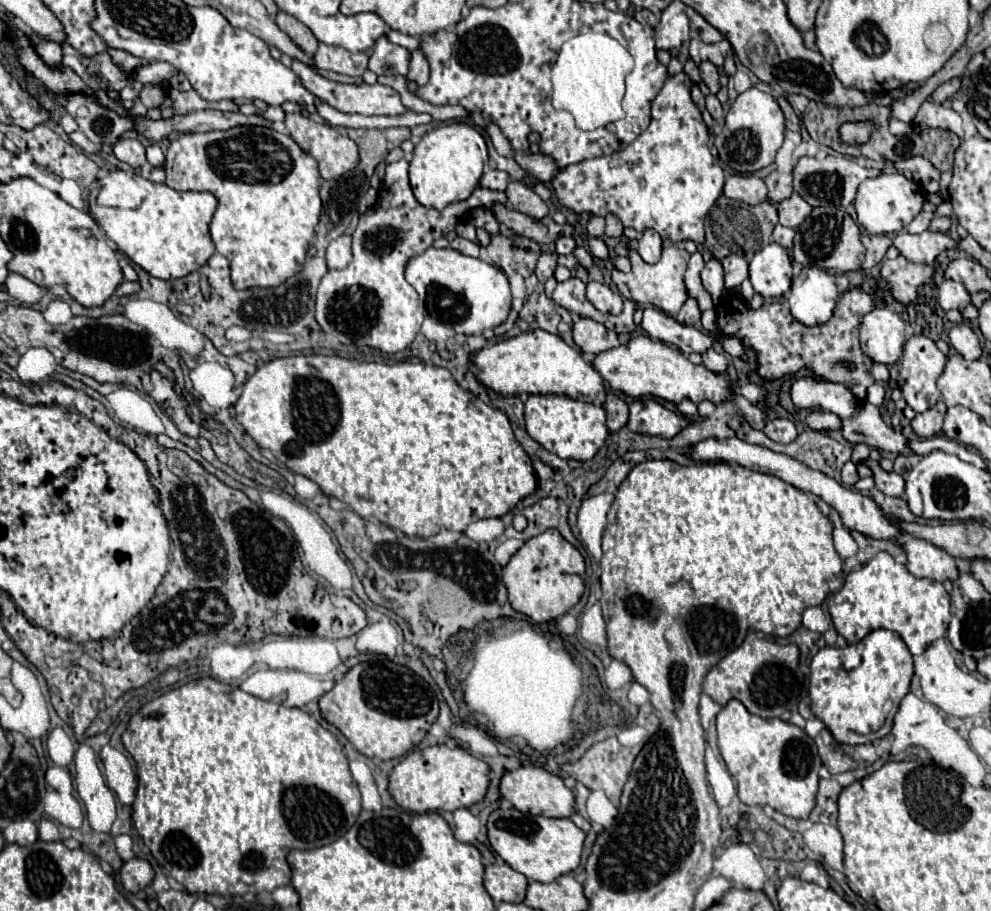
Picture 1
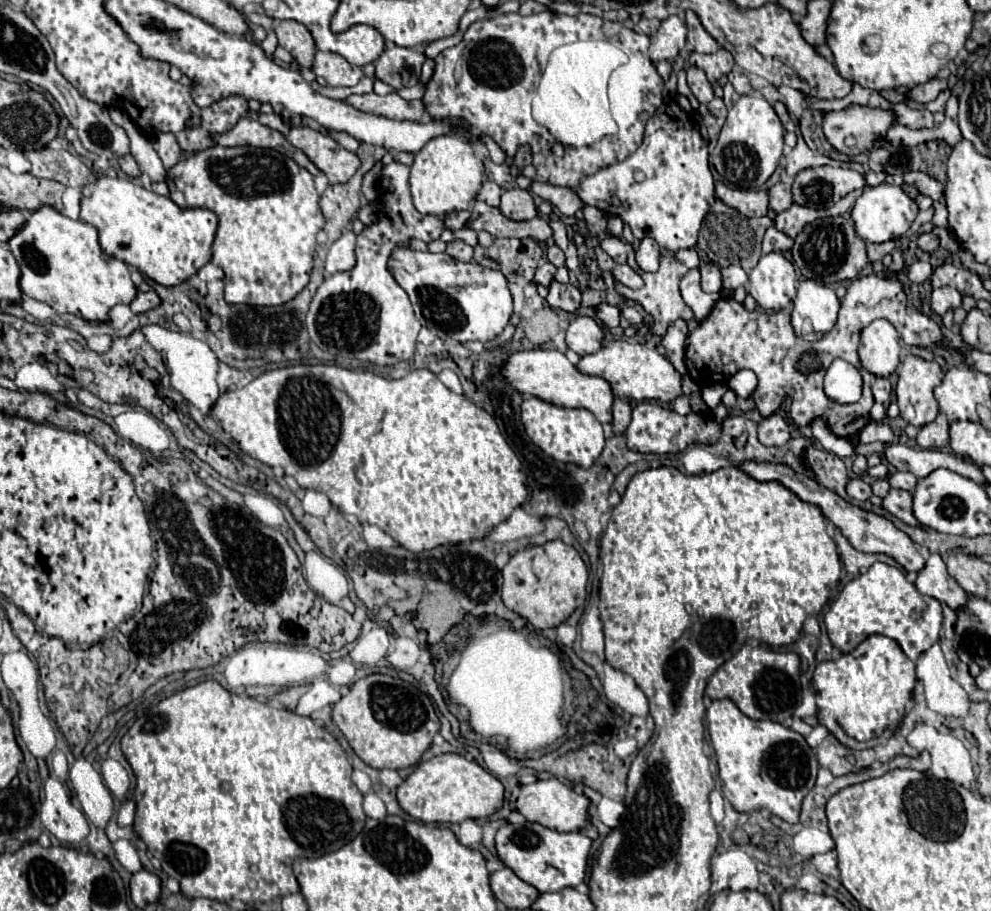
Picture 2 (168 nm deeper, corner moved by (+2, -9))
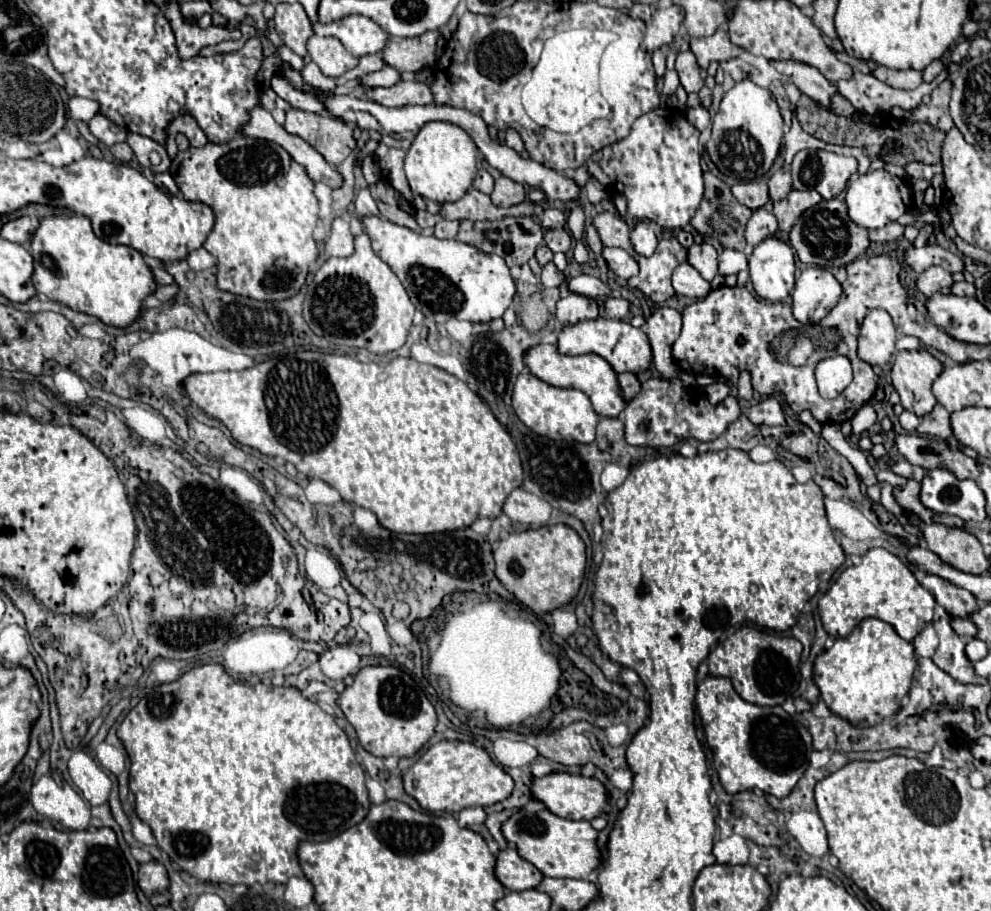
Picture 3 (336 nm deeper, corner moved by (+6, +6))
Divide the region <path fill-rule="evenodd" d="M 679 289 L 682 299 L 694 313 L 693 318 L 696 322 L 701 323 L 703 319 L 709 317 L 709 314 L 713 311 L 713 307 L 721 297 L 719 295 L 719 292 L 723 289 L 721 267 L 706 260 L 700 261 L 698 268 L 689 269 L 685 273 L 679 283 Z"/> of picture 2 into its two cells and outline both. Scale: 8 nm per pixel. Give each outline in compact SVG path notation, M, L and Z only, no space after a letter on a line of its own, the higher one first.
M702 260L697 268L701 273L701 286L706 293L719 293L723 289L723 279L721 277L721 267Z
M689 269L679 283L681 297L693 311L696 322L701 323L709 317L713 307L720 299L719 293L706 293L701 286L701 273L695 269Z

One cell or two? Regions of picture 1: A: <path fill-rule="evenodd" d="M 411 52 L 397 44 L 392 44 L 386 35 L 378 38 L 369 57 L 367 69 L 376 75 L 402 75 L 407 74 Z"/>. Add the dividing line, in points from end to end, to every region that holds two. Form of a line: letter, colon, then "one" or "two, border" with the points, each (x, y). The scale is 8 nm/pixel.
A: one

